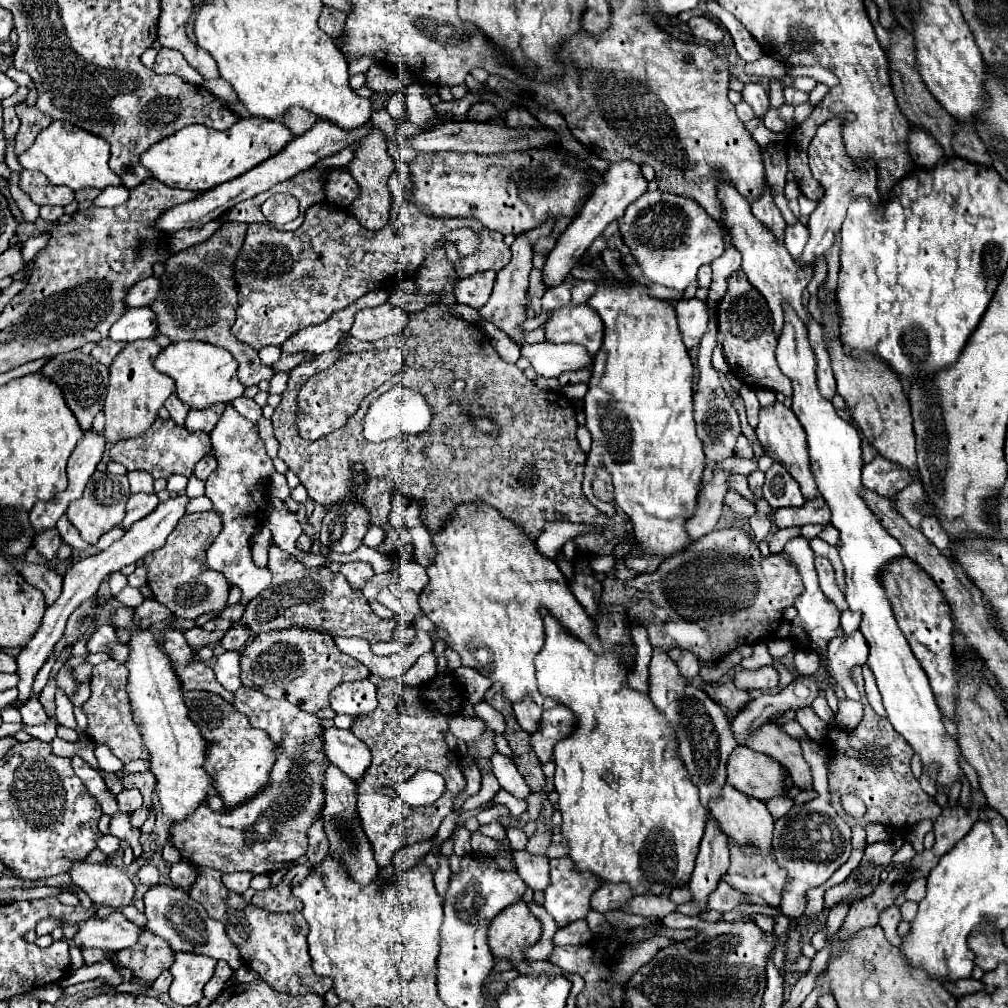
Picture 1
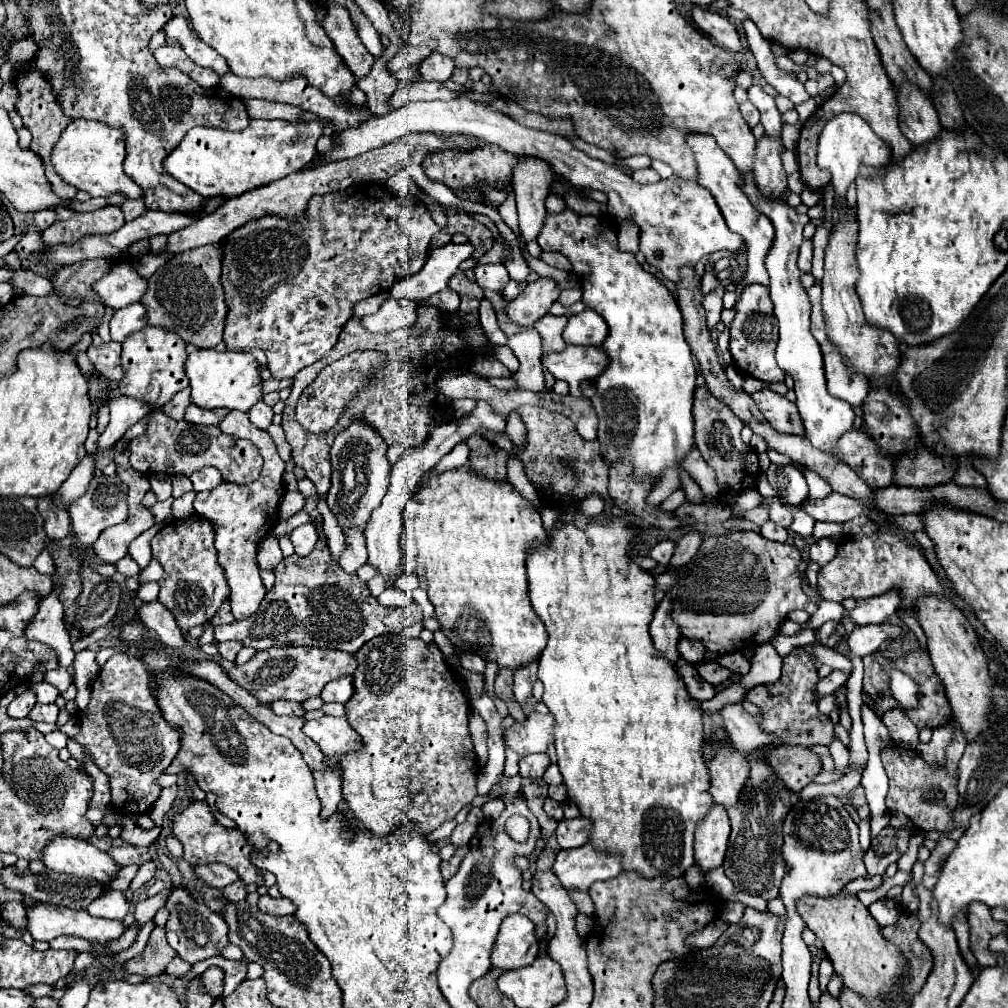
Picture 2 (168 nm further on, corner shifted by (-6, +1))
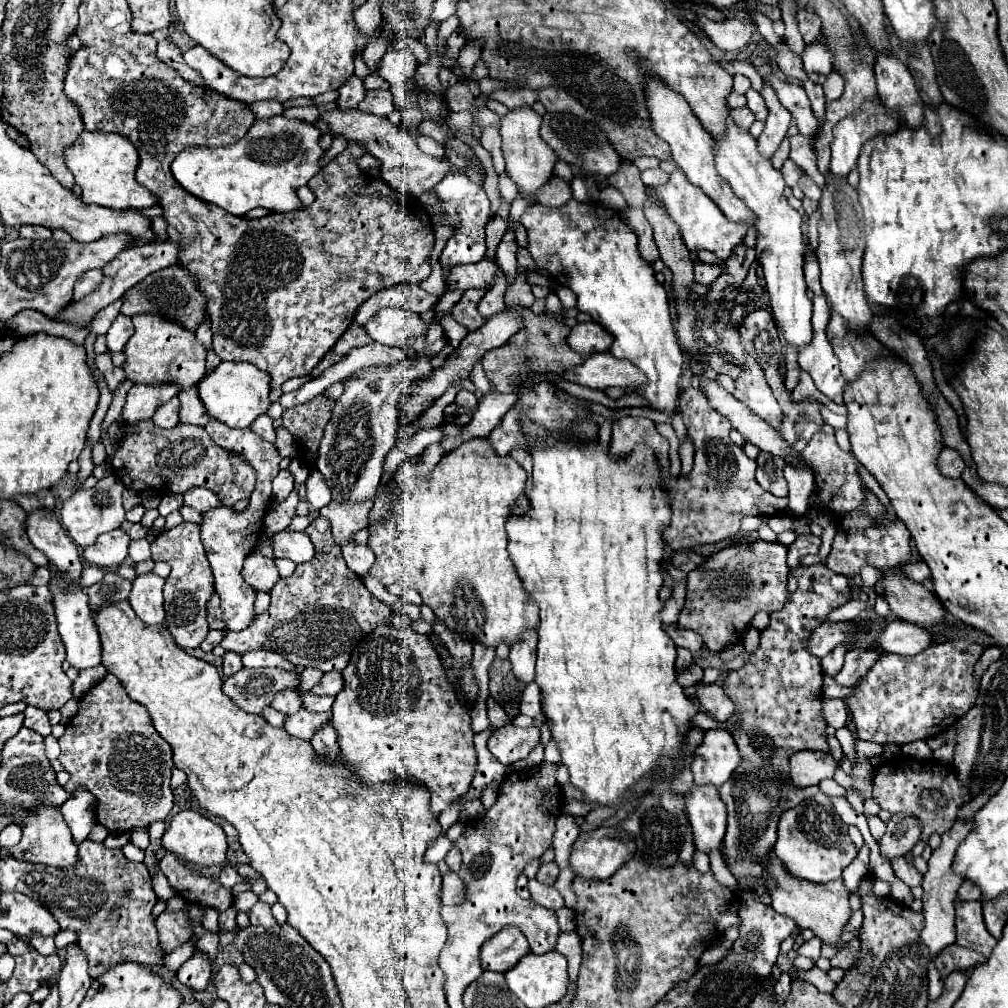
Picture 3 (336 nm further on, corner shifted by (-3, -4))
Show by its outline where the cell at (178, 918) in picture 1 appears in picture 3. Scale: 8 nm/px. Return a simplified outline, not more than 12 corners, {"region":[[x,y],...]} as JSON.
{"region":[[194,954],[176,976],[194,990],[204,990],[212,976],[208,956]]}

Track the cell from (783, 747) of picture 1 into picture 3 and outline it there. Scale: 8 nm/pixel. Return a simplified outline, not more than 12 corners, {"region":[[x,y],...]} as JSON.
{"region":[[718,684],[698,686],[696,698],[718,722],[734,714],[734,704]]}

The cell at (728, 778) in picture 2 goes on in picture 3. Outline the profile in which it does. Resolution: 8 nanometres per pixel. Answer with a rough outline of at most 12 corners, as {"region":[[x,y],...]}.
{"region":[[706,730],[694,786],[720,788],[740,762],[728,730]]}

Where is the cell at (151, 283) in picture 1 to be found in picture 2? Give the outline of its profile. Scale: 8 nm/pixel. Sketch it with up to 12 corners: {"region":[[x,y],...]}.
{"region":[[117,261],[91,289],[121,309],[143,297],[147,281]]}

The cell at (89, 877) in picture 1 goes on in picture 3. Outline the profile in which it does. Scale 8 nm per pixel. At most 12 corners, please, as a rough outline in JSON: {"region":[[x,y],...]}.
{"region":[[34,808],[10,854],[54,868],[78,864],[60,808]]}

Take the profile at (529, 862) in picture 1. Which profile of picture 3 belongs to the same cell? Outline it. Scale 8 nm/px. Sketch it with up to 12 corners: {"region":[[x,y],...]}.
{"region":[[536,878],[528,882],[532,900],[548,910],[564,906],[554,886]]}

